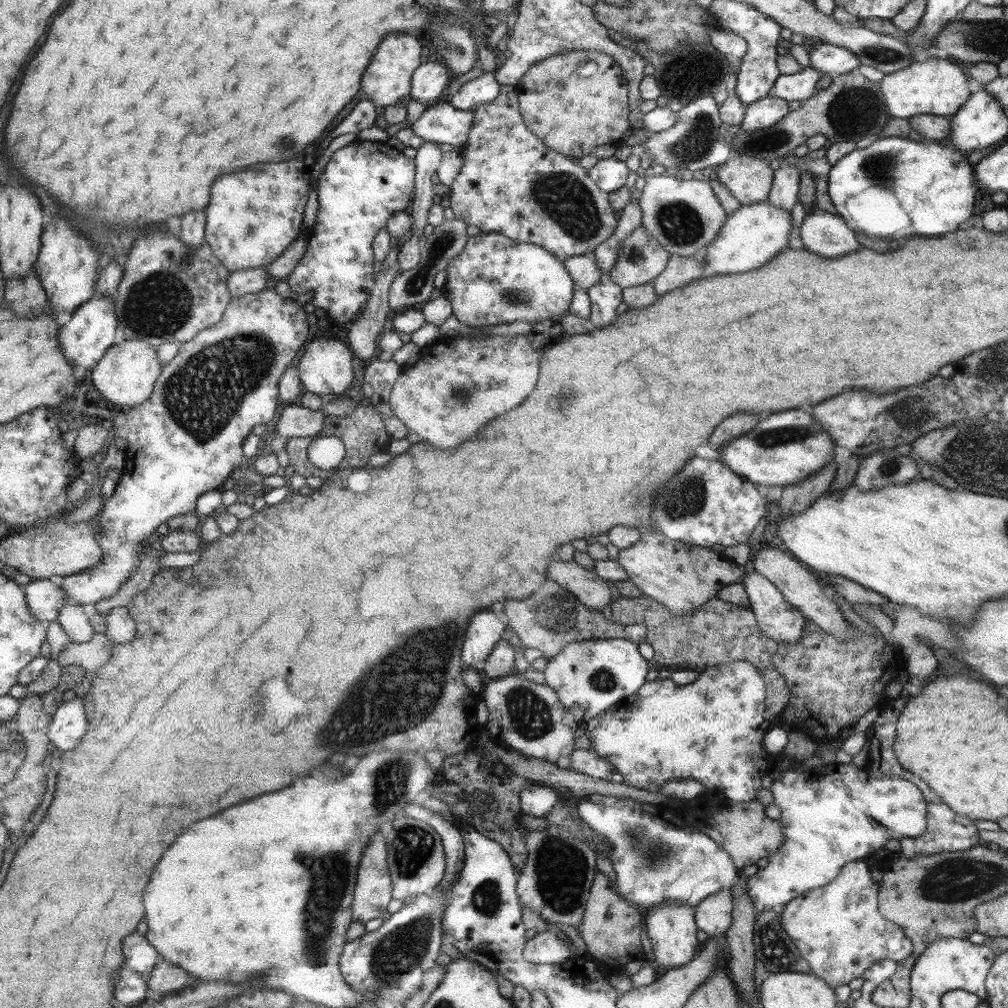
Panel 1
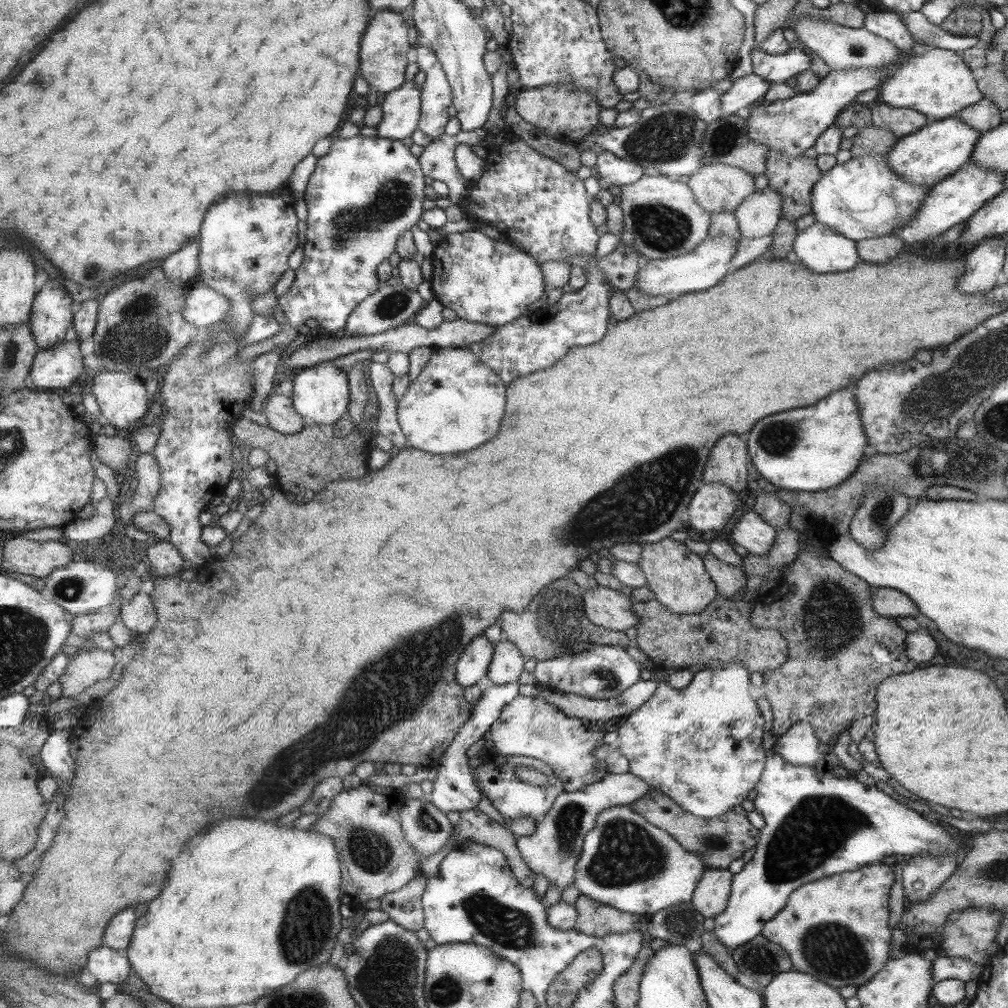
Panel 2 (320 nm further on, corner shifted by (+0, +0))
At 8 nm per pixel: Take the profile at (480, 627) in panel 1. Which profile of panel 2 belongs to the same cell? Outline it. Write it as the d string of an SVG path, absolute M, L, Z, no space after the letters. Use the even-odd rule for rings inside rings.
M476 636L467 647L463 648L456 662L457 684L473 686L479 678L487 676L488 664L492 662L492 646L485 636Z

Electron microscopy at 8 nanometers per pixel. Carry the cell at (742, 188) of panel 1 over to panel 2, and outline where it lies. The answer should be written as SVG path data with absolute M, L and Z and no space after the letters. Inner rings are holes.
M727 164L699 166L688 177L686 184L696 203L710 215L725 209L735 210L756 191L753 177Z

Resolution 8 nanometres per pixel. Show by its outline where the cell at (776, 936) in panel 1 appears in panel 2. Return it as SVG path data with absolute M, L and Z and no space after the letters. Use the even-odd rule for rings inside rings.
M760 935L748 943L741 944L741 948L737 947L729 952L737 966L737 972L757 982L761 991L769 984L769 978L772 979L779 972L793 969L787 954Z

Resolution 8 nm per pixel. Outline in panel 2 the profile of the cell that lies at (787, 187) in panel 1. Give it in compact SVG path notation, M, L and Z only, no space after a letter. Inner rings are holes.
M768 187L756 190L732 211L741 237L754 239L767 236L778 224L779 195Z

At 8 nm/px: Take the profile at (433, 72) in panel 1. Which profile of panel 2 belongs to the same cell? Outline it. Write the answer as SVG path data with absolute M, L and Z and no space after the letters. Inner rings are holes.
M413 79L405 81L399 88L384 94L383 103L380 105L381 118L379 124L374 126L374 138L386 139L387 142L402 140L411 136L417 129L420 120L420 91L415 88Z

